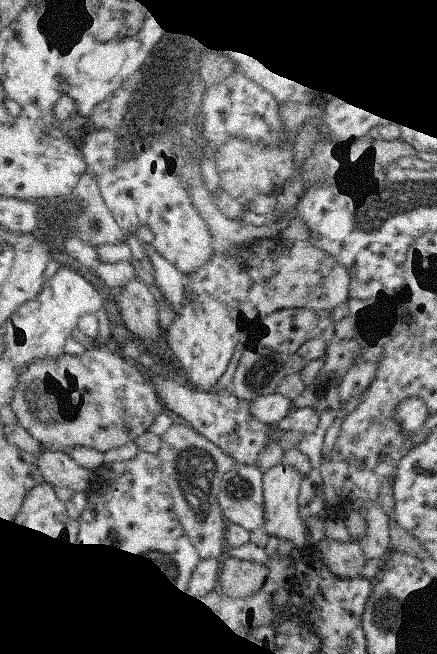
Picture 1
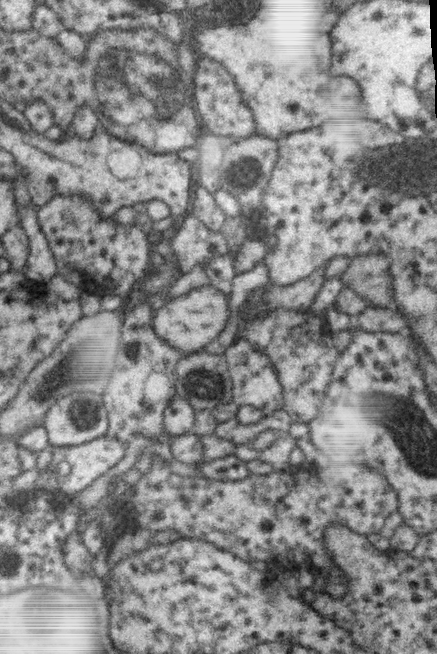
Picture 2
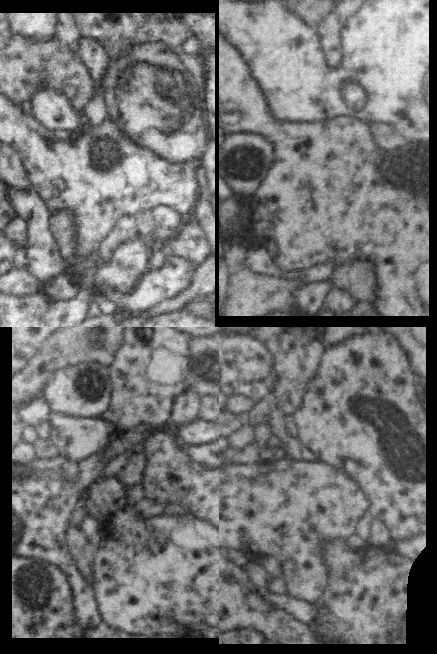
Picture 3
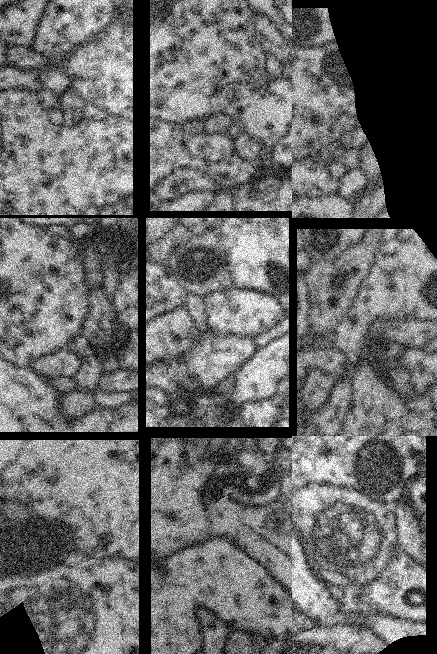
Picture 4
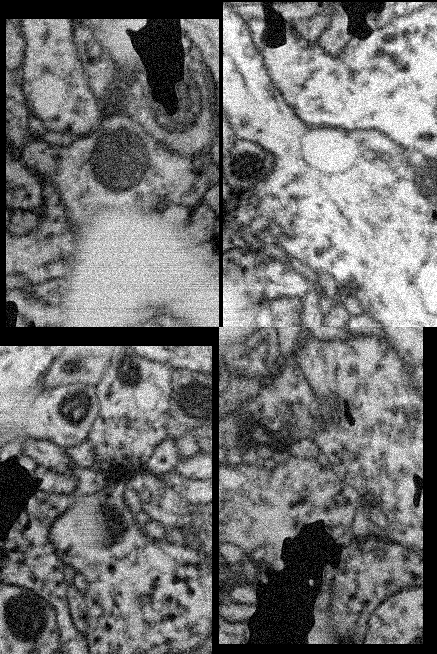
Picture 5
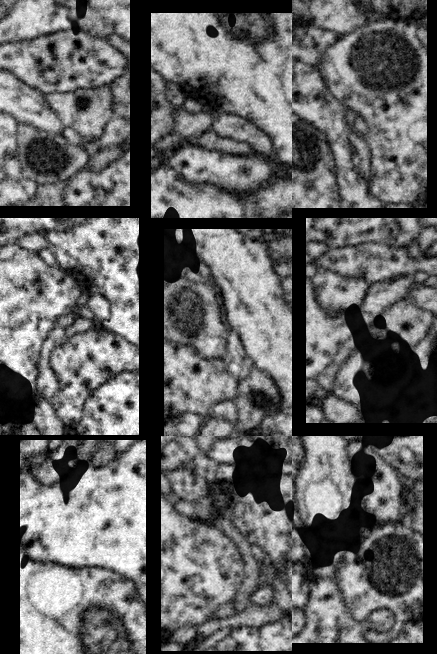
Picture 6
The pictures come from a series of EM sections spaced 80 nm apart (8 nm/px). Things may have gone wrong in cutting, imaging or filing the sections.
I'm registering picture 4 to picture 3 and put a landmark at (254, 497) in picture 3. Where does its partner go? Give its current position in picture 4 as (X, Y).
(93, 172)

